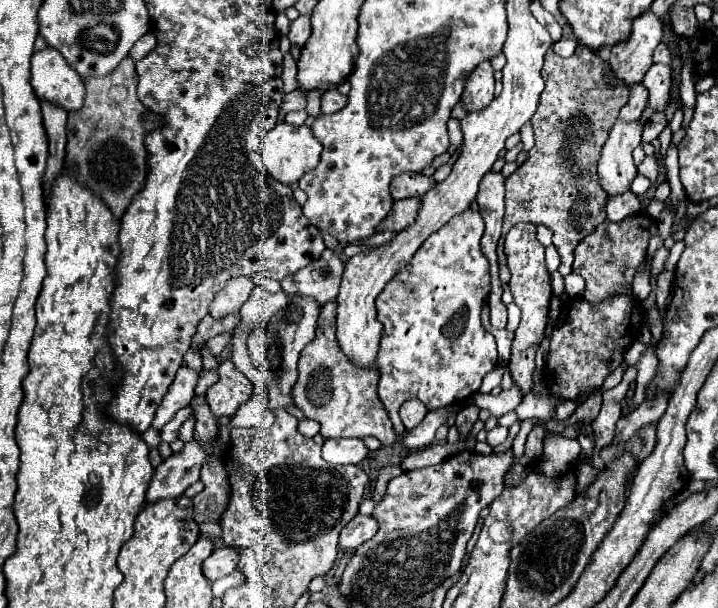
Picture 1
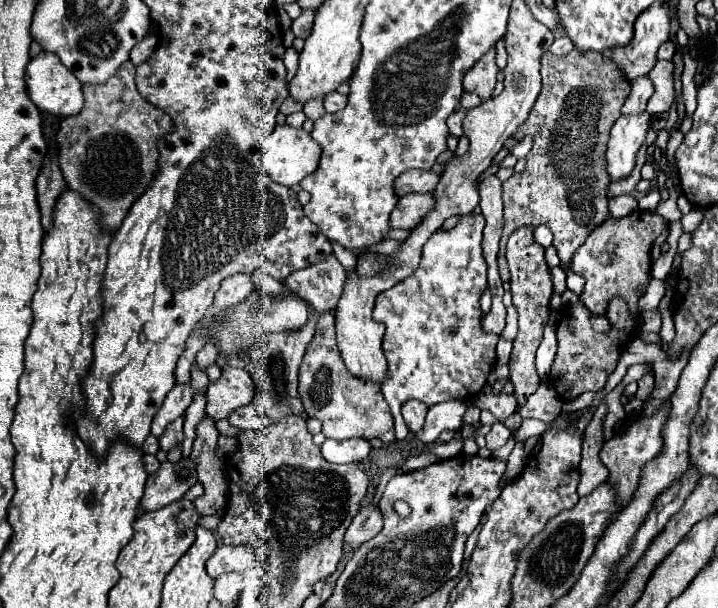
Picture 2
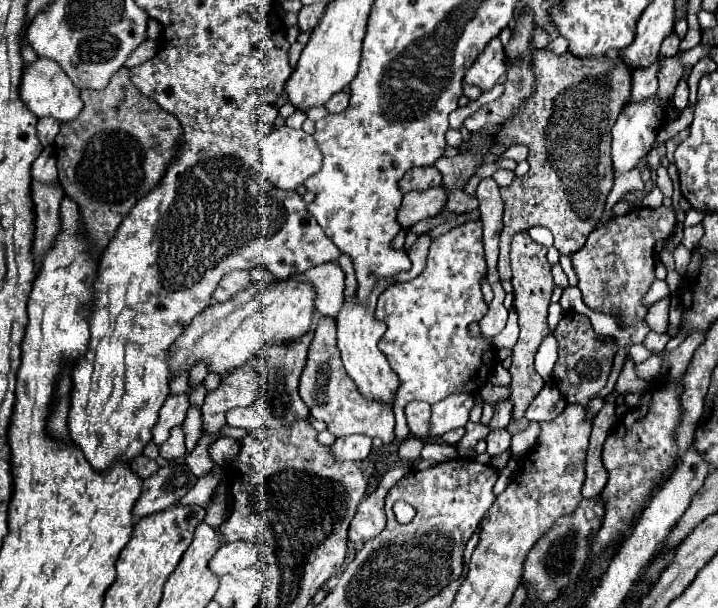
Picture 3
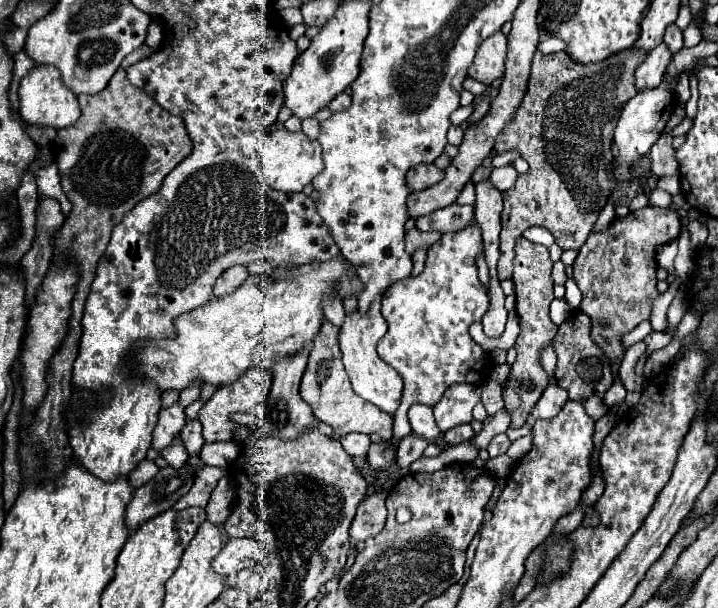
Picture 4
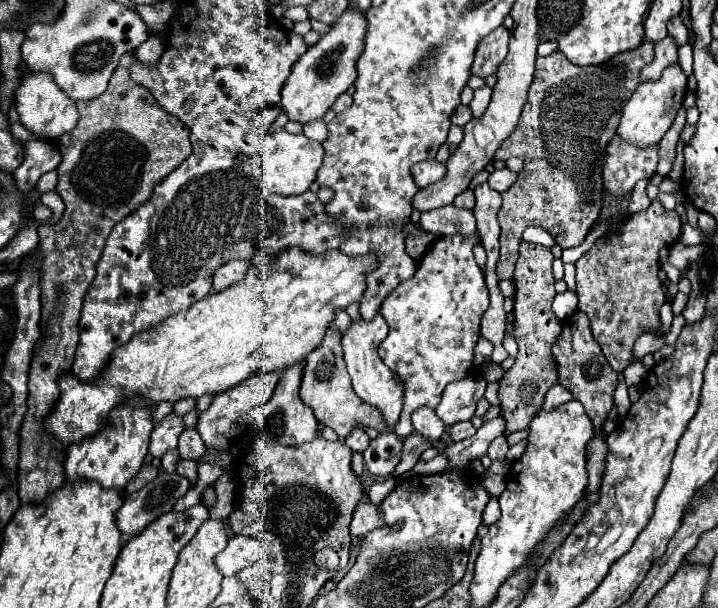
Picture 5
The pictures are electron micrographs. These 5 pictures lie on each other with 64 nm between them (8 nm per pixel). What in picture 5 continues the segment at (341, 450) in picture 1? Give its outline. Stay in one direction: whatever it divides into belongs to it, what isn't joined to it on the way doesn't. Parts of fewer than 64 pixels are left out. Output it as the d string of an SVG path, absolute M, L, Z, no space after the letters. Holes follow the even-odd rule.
M356 428L354 432L350 432L350 436L346 436L346 446L354 452L364 452L368 448L368 434L362 428Z

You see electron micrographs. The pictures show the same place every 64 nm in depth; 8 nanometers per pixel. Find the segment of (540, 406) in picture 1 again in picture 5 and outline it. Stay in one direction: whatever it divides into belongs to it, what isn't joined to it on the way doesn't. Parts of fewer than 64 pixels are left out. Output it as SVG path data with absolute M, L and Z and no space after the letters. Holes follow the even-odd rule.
M556 384L556 386L554 386L554 388L550 388L550 390L548 390L548 394L546 394L544 410L552 410L552 408L556 408L556 406L560 406L560 404L570 402L570 400L572 400L570 390L568 390L568 388L562 388L560 384Z

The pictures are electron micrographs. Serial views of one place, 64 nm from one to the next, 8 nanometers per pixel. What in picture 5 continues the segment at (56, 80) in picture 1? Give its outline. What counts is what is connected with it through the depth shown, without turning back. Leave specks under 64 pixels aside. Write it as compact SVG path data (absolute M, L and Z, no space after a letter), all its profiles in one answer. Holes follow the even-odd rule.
M26 74L20 88L16 90L16 112L20 124L36 138L58 140L58 136L70 132L78 122L76 104L58 88L48 74Z

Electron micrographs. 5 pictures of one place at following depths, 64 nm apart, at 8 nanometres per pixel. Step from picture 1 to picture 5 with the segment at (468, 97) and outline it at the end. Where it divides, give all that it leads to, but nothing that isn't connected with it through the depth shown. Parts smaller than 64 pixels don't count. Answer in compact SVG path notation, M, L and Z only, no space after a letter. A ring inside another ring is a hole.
M498 26L494 32L490 32L486 38L480 40L476 58L472 64L474 76L486 78L496 72L496 68L508 54L508 34L510 34L510 30L506 26Z

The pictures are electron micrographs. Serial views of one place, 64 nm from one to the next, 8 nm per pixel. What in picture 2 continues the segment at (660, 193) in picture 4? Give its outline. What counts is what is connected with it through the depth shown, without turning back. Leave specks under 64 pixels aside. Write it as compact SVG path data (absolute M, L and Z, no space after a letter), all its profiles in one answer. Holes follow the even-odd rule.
M650 190L648 194L644 194L640 200L638 200L638 206L644 208L644 210L656 210L656 206L660 204L660 192L658 190Z

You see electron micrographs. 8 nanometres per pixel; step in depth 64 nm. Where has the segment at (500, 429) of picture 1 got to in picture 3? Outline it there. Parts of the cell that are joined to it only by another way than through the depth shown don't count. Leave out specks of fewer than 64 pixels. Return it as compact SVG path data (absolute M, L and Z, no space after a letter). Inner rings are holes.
M494 430L486 436L486 444L488 444L488 454L500 454L502 450L510 448L510 434L506 430Z

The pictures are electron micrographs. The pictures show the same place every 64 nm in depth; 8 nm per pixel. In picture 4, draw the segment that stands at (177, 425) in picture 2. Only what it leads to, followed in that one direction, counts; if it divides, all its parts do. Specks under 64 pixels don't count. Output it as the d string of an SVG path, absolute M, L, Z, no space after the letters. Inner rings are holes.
M176 438L168 448L164 448L164 450L160 452L160 456L166 460L166 464L168 464L170 468L180 468L180 466L188 460L186 448L182 446L180 438Z

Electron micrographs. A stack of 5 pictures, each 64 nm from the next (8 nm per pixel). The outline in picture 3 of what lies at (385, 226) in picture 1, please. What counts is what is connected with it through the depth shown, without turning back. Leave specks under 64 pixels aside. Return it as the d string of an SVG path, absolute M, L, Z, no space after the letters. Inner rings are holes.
M440 184L438 188L428 188L424 192L410 192L402 200L402 208L398 210L398 222L408 228L422 218L438 214L448 200L446 188Z

